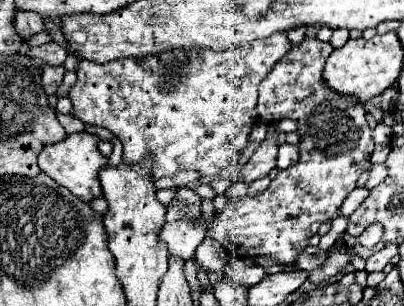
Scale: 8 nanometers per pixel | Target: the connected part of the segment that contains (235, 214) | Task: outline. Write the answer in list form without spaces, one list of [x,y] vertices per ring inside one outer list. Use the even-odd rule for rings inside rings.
[[[305,37],[299,45],[293,45],[289,53],[275,63],[269,75],[259,85],[257,113],[263,121],[291,119],[297,123],[299,141],[299,161],[283,171],[271,181],[271,185],[257,197],[229,199],[223,213],[215,215],[213,225],[207,229],[207,237],[219,241],[223,249],[233,257],[259,257],[273,255],[283,265],[293,265],[299,251],[309,245],[309,237],[317,233],[319,225],[333,219],[345,197],[355,189],[355,183],[363,171],[369,169],[369,155],[373,151],[371,129],[365,119],[365,107],[353,95],[341,95],[331,91],[323,79],[323,65],[331,55],[333,47],[317,37]]]

